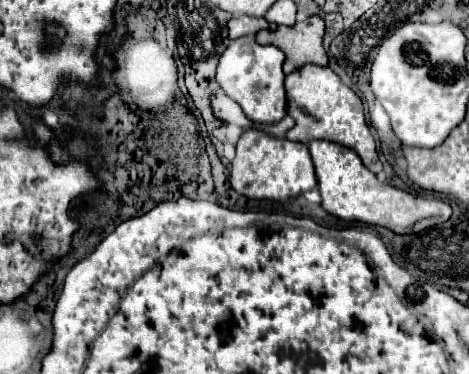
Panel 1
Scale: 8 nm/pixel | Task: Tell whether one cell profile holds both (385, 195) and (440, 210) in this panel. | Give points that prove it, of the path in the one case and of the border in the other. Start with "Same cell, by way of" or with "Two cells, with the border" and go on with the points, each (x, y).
Same cell, by way of (409, 215)

